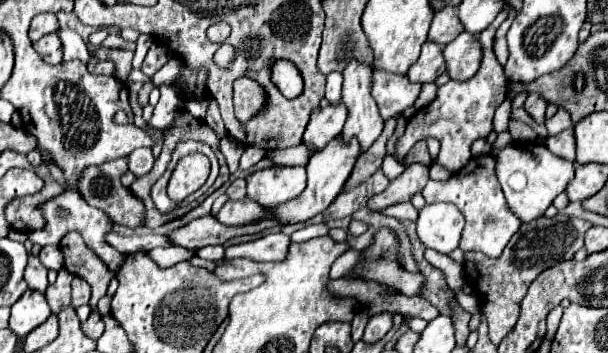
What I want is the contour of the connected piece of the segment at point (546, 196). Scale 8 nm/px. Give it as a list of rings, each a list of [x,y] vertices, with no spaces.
[[[512,142],[500,152],[492,152],[492,156],[496,158],[498,180],[504,190],[506,202],[522,222],[544,216],[552,200],[564,192],[568,182],[574,178],[574,164],[552,154],[544,144],[538,142]]]

